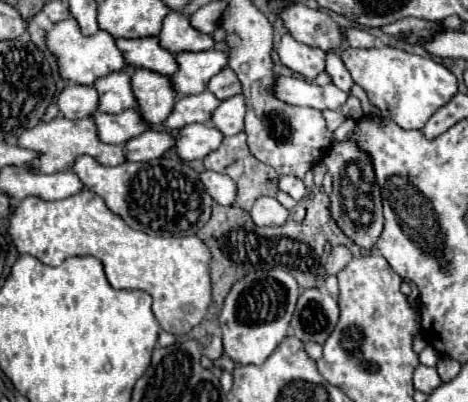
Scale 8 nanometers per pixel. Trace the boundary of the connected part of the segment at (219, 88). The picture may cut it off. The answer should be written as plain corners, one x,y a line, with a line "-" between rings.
224,67
220,71
220,75
214,75
208,81
208,91
214,93
222,101
222,99
228,99
228,97
234,97
240,93
240,81
230,67

